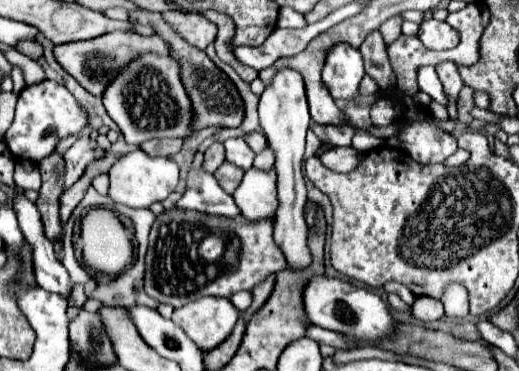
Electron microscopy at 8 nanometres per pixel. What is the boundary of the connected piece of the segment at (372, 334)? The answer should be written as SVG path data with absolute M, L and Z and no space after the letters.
M326 274L312 276L302 292L302 302L304 302L304 312L310 322L314 322L322 328L344 332L358 340L364 338L364 340L372 342L372 340L378 340L392 332L394 318L390 316L386 304L374 292L370 292L366 288L358 288L358 286L338 280L338 278L330 278Z

